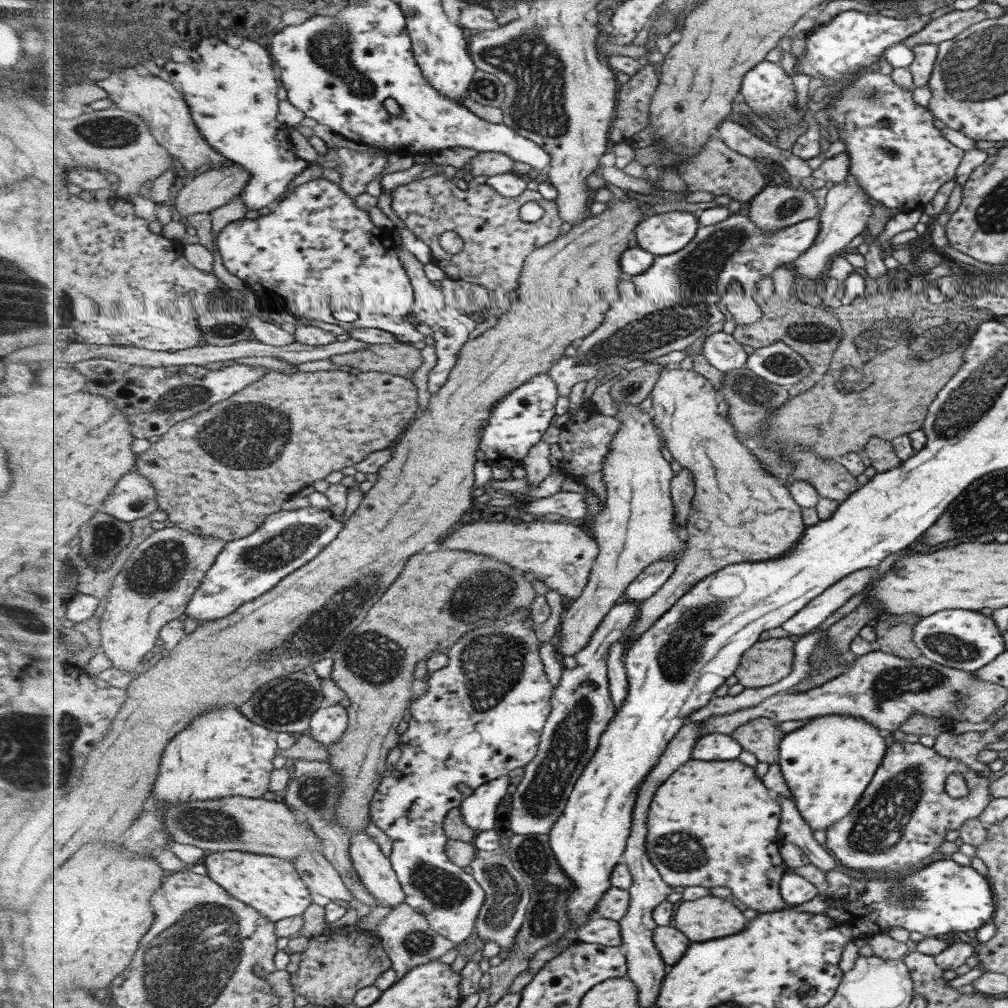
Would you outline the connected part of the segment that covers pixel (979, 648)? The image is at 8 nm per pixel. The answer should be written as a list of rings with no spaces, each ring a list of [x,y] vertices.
[[[943,610],[927,618],[921,618],[913,626],[912,641],[922,656],[931,662],[971,673],[1006,650],[993,620],[973,610]]]

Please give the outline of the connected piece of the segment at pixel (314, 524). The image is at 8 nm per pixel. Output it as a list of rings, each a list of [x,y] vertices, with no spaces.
[[[311,505],[270,515],[253,534],[226,544],[218,560],[207,571],[185,614],[203,624],[225,618],[246,602],[269,593],[279,581],[313,561],[330,545],[344,529],[347,518],[344,512],[342,519],[337,520],[331,511]]]

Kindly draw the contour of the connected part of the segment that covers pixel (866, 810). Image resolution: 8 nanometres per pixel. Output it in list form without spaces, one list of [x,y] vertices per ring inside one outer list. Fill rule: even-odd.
[[[893,741],[855,808],[845,818],[835,821],[834,825],[825,829],[826,842],[823,847],[835,858],[840,869],[851,875],[891,878],[899,874],[899,868],[905,868],[905,864],[919,864],[932,859],[935,849],[945,841],[948,830],[958,830],[967,820],[978,819],[992,799],[989,794],[990,781],[964,766],[962,762],[937,754],[932,747],[927,748],[920,743]],[[951,773],[961,773],[965,779],[968,793],[962,798],[951,798],[945,794],[944,782]]]

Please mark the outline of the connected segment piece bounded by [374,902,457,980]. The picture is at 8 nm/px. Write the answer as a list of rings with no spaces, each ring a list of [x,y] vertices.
[[[406,902],[395,907],[380,921],[374,931],[381,940],[381,946],[383,946],[385,954],[391,958],[391,969],[397,971],[398,980],[416,966],[441,958],[449,950],[457,948],[455,942],[445,938],[445,936],[431,928],[430,922],[424,914],[417,912]]]

